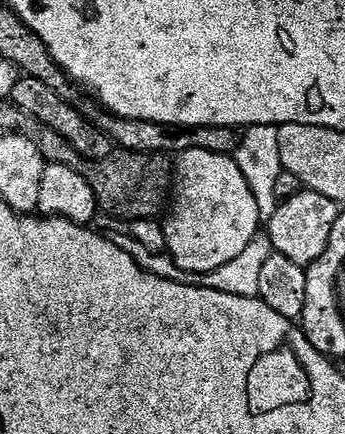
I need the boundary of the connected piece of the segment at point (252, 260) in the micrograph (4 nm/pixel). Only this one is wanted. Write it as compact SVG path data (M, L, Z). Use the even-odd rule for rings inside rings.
M113 234L111 239L115 246L119 246L119 250L131 254L131 258L135 258L135 262L145 272L155 274L159 278L167 278L171 282L181 282L183 286L199 286L207 290L219 290L223 294L235 294L243 298L259 297L259 277L263 274L263 265L267 262L267 258L271 258L274 253L273 243L268 234L258 234L255 238L251 238L247 250L243 250L243 254L231 258L231 262L227 262L227 266L219 266L219 270L210 272L184 272L168 254L147 250L141 243L135 242L135 238L129 234Z

